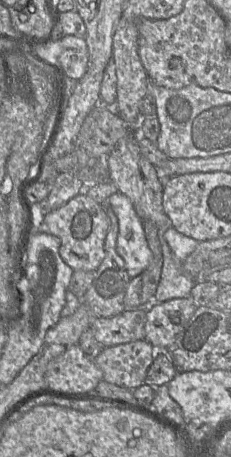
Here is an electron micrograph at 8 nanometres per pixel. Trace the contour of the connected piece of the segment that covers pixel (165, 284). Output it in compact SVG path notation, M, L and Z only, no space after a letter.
M158 227L163 256L160 281L155 292L155 300L163 302L172 298L189 297L195 281L183 269L182 261L175 257L164 238L166 227Z

